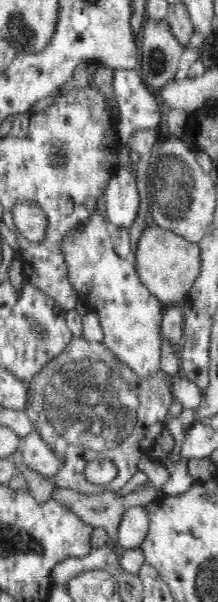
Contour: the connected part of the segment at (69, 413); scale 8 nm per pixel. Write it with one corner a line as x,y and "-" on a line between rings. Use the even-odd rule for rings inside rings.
73,337
64,354
48,362
28,388
29,402
24,411
45,443
57,453
57,457
63,457
62,467
56,472
56,486
85,494
116,492
129,482
137,471
137,462
154,448
156,439
166,426
169,406
173,404
172,388
163,370
149,381
141,379
119,362
104,344
88,342
84,337
-
95,460
110,462
115,468
109,484
93,484
85,478
84,466

